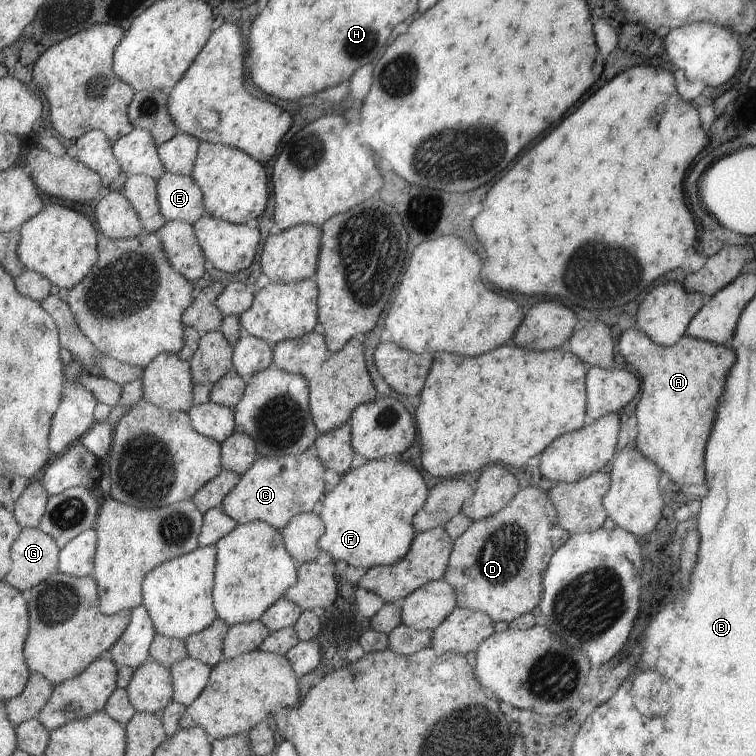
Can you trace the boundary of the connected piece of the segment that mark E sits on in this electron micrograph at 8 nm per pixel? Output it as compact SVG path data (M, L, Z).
M163 173L156 180L156 199L166 221L185 221L192 225L205 215L202 192L189 175Z

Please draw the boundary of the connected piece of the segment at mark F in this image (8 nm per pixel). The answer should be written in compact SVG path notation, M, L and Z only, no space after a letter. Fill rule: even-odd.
M380 459L366 460L358 468L349 469L340 476L338 484L319 498L321 507L318 517L323 521L324 534L316 545L330 554L333 561L343 561L352 567L368 569L377 565L399 562L409 550L413 536L412 518L427 498L423 476L408 462L385 462Z

